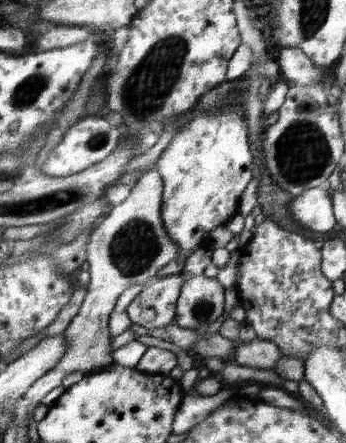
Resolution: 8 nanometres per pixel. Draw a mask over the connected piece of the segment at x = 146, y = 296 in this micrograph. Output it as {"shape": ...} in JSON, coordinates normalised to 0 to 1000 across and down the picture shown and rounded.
{"shape":[[[529,614],[445,630],[396,668],[370,707],[384,729],[431,745],[486,740],[512,729],[512,698],[543,621]]]}

